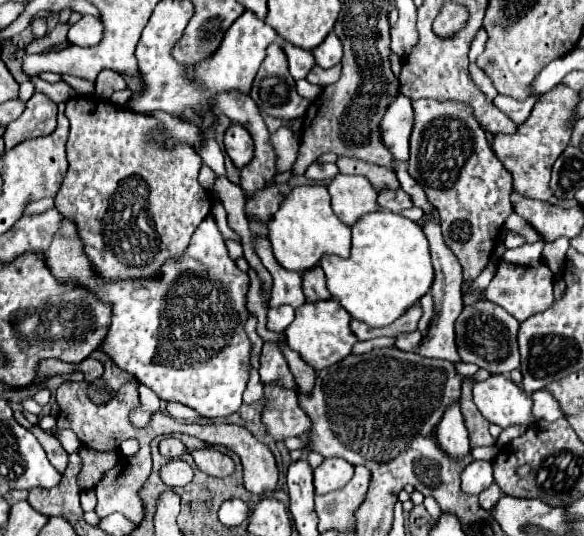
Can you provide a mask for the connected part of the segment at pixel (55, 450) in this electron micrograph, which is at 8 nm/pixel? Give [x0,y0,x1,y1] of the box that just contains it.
[31,425,68,474]

